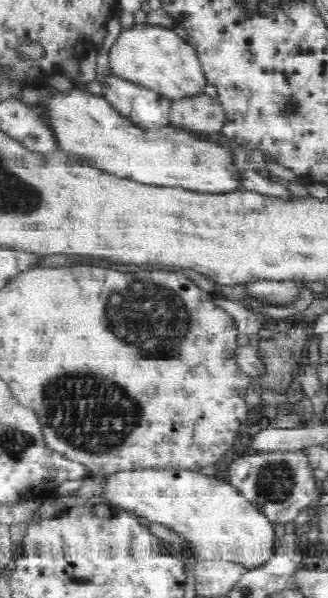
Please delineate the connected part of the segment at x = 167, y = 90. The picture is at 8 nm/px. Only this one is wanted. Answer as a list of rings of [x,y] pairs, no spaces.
[[[135,24],[123,30],[109,49],[109,67],[115,76],[152,89],[170,101],[180,101],[205,94],[204,90],[209,85],[197,49],[186,39],[177,35],[172,28],[152,24]]]

